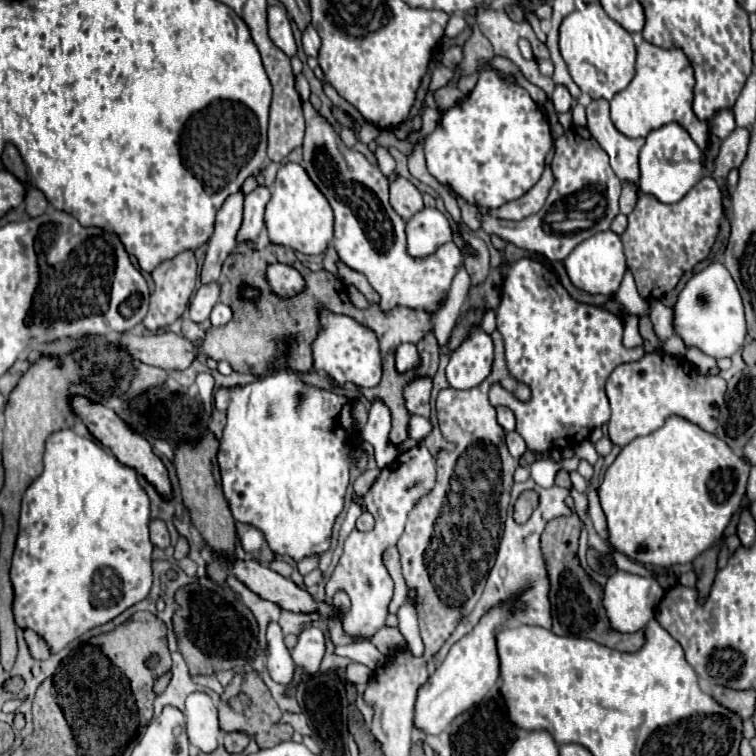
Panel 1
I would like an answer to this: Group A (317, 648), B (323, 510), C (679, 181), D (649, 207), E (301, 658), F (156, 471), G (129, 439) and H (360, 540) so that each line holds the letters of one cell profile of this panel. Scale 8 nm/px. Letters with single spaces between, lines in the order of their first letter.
A E
B
C
D
F G
H

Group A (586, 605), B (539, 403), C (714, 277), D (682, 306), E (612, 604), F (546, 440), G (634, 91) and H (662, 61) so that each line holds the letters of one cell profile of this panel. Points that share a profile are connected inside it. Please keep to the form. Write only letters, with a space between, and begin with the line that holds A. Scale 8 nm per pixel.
A
B F
C D
E
G H

